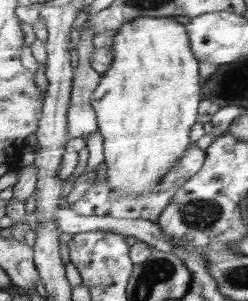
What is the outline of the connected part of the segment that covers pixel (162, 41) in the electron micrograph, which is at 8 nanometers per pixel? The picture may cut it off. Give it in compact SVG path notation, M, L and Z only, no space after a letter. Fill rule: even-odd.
M170 16L135 17L122 24L112 38L114 60L101 75L91 98L96 112L98 131L103 136L107 184L125 196L151 192L189 150L189 130L197 122L197 106L201 98L199 63L191 46L186 26Z

